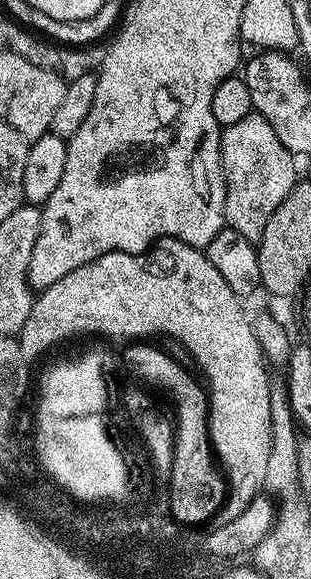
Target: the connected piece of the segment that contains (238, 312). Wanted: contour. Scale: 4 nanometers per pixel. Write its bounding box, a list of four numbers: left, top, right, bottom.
[16,239,272,524]

